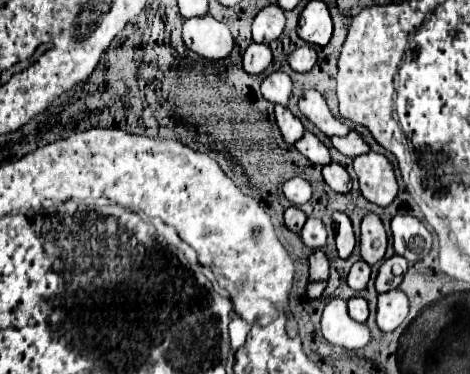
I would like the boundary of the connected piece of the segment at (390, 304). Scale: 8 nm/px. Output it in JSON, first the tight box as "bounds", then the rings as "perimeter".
{"bounds":[377,288,409,332],"perimeter":[[[399,288],[379,294],[377,326],[381,332],[393,332],[405,320],[407,312],[409,312],[409,300]]]}

